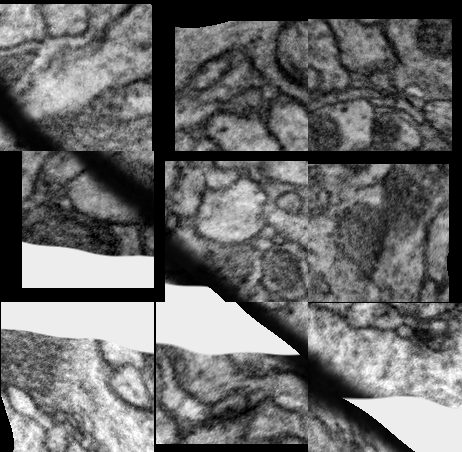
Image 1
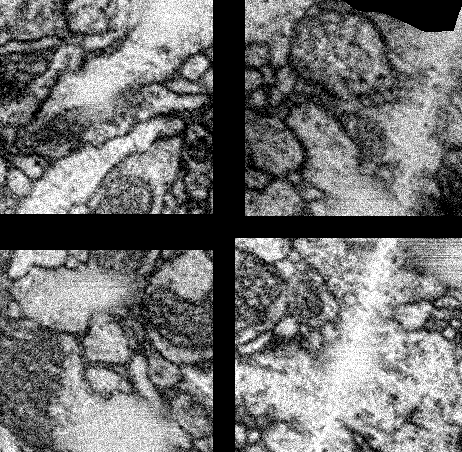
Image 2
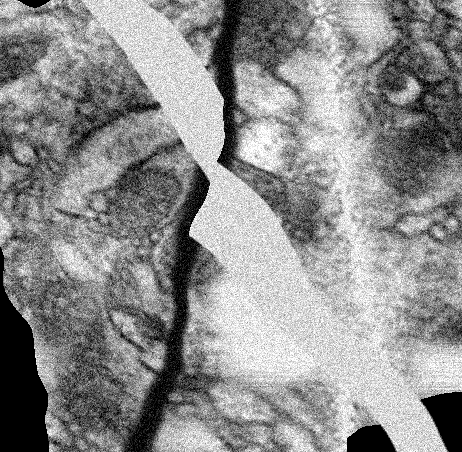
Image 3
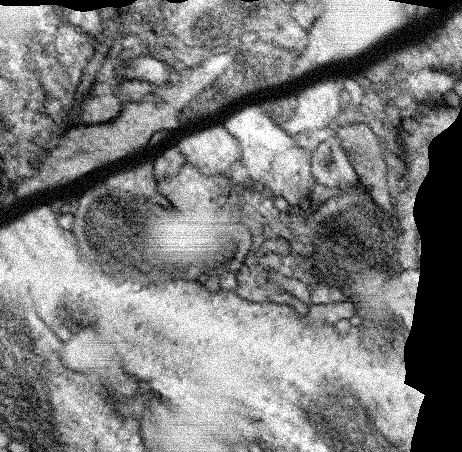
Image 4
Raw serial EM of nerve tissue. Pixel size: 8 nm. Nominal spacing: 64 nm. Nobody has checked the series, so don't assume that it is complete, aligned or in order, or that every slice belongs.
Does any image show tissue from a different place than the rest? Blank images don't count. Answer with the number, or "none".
none

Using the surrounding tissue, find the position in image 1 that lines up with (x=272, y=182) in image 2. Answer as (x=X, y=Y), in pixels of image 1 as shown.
(x=237, y=183)

